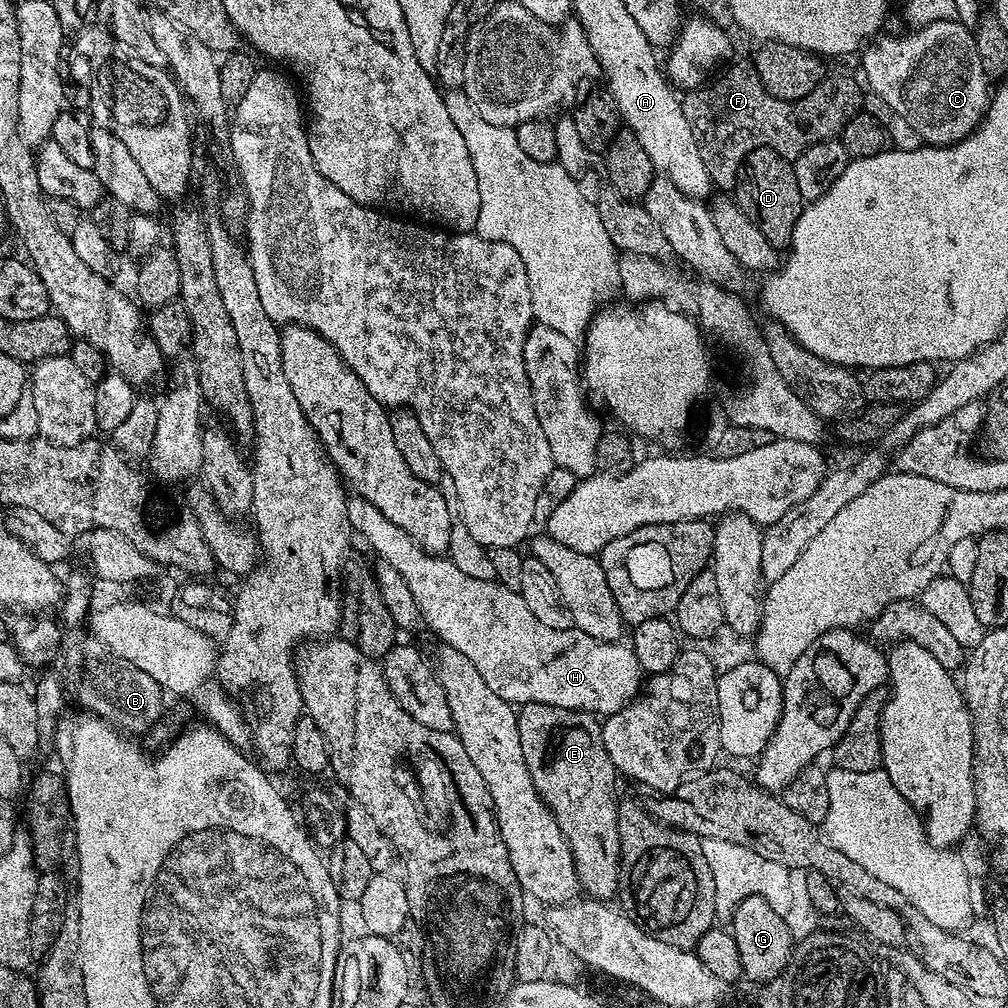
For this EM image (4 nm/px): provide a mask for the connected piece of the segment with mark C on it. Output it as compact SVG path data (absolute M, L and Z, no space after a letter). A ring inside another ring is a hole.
M956 18L930 22L928 25L905 31L901 36L877 35L863 49L865 80L863 83L866 88L868 83L867 91L884 99L890 105L890 110L902 114L902 118L906 118L906 122L914 126L914 130L925 145L943 146L965 140L971 132L976 131L990 103L990 88L988 92L990 77L983 70L975 31Z

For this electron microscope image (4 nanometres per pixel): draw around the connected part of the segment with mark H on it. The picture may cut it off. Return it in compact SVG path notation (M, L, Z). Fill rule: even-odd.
M357 496L349 497L347 504L347 517L350 518L350 524L353 531L360 537L365 538L367 544L376 552L376 556L389 562L394 570L398 570L402 574L402 578L407 580L407 585L410 588L410 592L414 595L414 600L418 602L421 619L423 623L439 637L438 640L443 644L448 644L456 650L462 651L462 654L466 655L466 658L473 662L474 666L478 669L478 674L485 679L486 686L490 687L490 690L494 691L494 694L498 698L502 698L508 704L513 706L523 706L525 704L544 704L558 706L559 708L573 708L579 712L591 712L597 717L603 718L614 714L618 710L622 710L622 706L626 706L630 701L636 699L642 692L642 680L640 684L640 676L642 677L642 669L638 658L632 652L631 647L624 642L613 642L610 640L595 640L590 638L590 634L586 634L582 630L578 630L574 626L567 628L566 630L551 629L550 626L545 626L533 613L530 608L526 606L525 599L522 598L519 592L508 590L504 585L500 584L496 580L486 580L471 578L470 574L465 574L462 570L459 570L458 566L454 565L452 560L448 557L425 552L416 540L410 538L408 534L400 526L396 526L394 522L390 522L388 518L376 506L370 502L366 502Z

